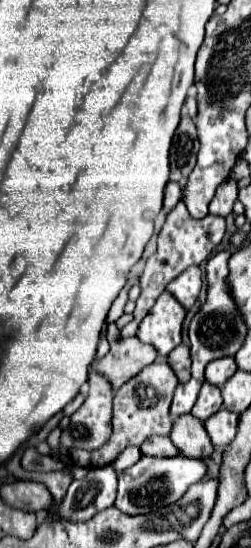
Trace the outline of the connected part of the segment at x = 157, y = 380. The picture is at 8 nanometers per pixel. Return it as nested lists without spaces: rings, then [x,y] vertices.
[[[155,360],[147,368],[143,368],[135,378],[131,378],[123,388],[115,392],[113,398],[113,434],[107,440],[105,446],[85,452],[85,450],[73,450],[73,462],[83,468],[99,468],[111,464],[119,452],[123,452],[127,446],[141,446],[149,436],[161,434],[169,436],[173,418],[169,414],[171,398],[177,386],[177,376],[167,360]]]

